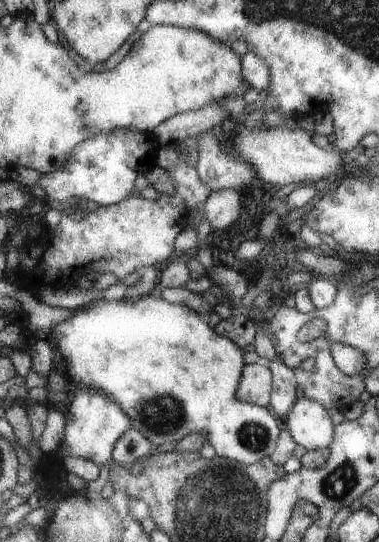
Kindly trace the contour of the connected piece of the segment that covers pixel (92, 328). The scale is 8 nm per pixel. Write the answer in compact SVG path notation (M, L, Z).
M143 297L143 299L133 301L103 301L96 302L94 305L85 305L80 307L79 311L59 323L57 327L53 327L51 338L56 344L58 351L62 354L65 369L68 371L69 382L76 387L87 387L87 389L97 389L103 393L109 393L113 397L113 401L117 401L117 405L131 417L134 429L139 429L143 435L147 437L155 446L163 444L177 444L191 433L203 431L207 435L207 441L212 445L216 452L216 456L231 459L243 464L255 464L268 456L271 456L278 445L278 438L281 436L281 423L279 417L275 417L268 407L257 406L247 401L237 399L239 385L242 381L243 371L245 370L245 361L243 361L244 350L240 349L229 337L217 334L214 328L209 327L207 318L195 311L189 309L183 304L169 303L160 297Z

